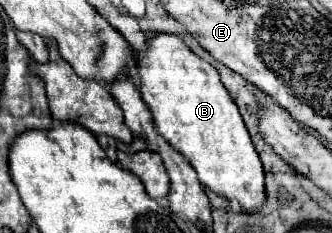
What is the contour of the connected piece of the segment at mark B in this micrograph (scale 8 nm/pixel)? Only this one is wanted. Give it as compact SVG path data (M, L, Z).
M165 32L153 34L145 42L145 46L147 46L145 52L135 52L137 54L137 76L141 80L143 100L147 102L153 114L159 134L163 134L165 140L189 160L189 164L199 174L199 182L203 184L203 188L209 188L227 200L237 200L241 210L259 210L265 204L263 166L249 138L249 132L243 124L243 118L233 98L229 96L227 88L223 86L217 70L203 58L195 56L189 50L189 46L175 34L165 34Z

